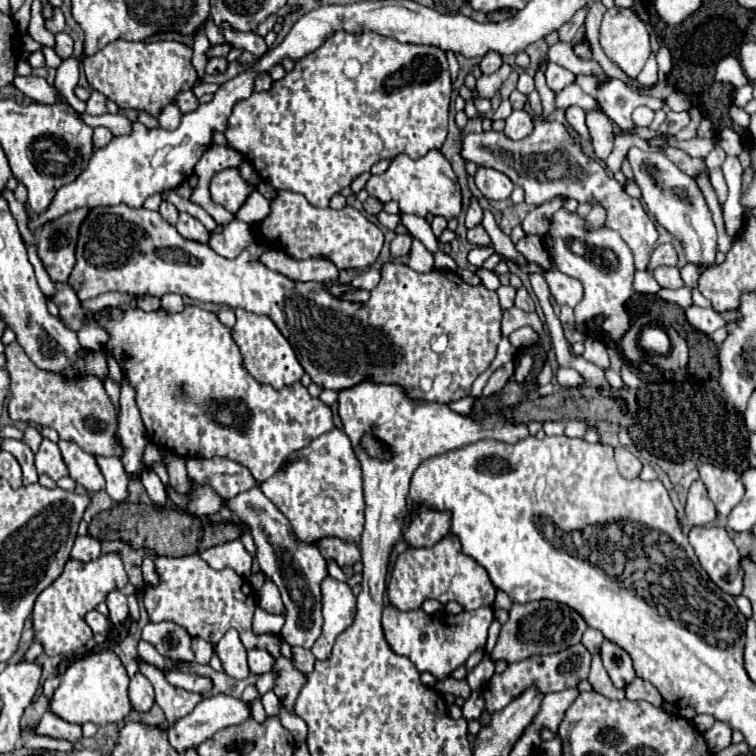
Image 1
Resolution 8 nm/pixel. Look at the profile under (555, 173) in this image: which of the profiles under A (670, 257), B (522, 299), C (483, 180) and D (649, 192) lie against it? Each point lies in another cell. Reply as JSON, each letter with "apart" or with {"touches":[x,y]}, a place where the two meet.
{"A":{"touches":[649,257]},"B":"apart","C":{"touches":[499,171]},"D":{"touches":[648,212]}}

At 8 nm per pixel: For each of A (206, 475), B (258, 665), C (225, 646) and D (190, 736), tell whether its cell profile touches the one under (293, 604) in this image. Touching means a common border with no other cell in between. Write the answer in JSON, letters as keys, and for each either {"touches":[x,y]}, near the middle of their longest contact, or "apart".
{"A":{"touches":[238,494]},"B":"apart","C":"apart","D":"apart"}

